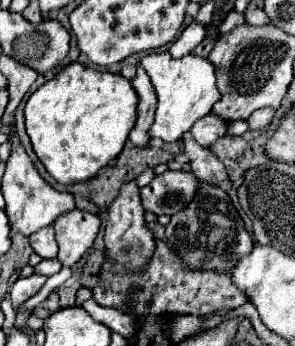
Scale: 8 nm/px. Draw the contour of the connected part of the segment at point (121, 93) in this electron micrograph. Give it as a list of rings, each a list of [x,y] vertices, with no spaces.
[[[74,62],[28,98],[26,132],[36,156],[58,184],[86,182],[122,152],[136,120],[136,104],[130,80]]]

